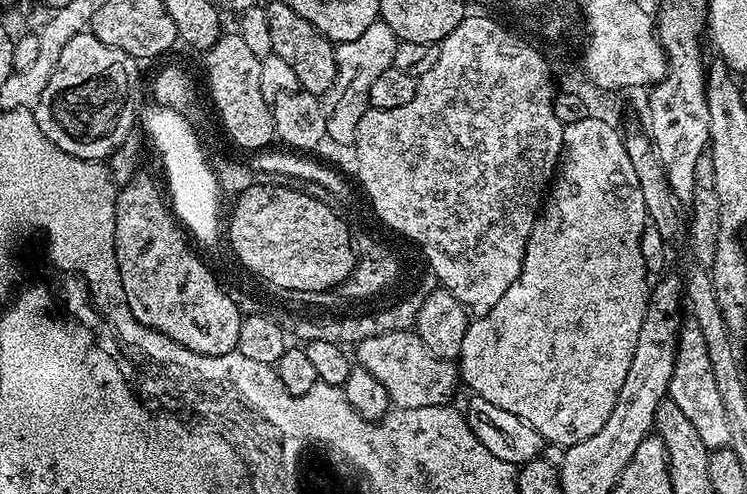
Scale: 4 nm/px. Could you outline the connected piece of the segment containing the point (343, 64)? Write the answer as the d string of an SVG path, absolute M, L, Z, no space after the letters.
M382 22L370 25L365 32L358 34L345 44L336 44L336 73L330 90L322 97L321 112L325 115L325 134L329 141L336 144L355 145L358 134L358 122L362 122L362 114L367 112L370 85L382 70L392 67L394 50L397 46L394 30Z

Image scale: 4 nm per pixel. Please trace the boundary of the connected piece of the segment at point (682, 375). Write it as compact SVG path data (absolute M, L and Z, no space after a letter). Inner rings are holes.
M688 318L683 321L680 330L680 342L676 351L676 361L674 362L674 374L670 378L670 386L668 387L667 399L674 402L674 406L678 406L678 410L682 410L682 414L686 414L686 418L690 418L690 426L694 426L694 430L698 430L698 438L702 438L702 442L708 449L727 448L731 445L730 438L730 421L726 418L726 406L722 406L722 394L718 394L718 382L714 382L714 366L710 366L710 353L706 351L706 338L702 336L702 330L698 328L698 322Z

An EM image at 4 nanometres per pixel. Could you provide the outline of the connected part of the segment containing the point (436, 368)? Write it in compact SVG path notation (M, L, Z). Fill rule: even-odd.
M415 331L378 334L367 337L355 345L355 359L359 367L370 370L382 386L386 386L388 399L397 408L447 405L456 392L458 368L451 360L432 356Z

